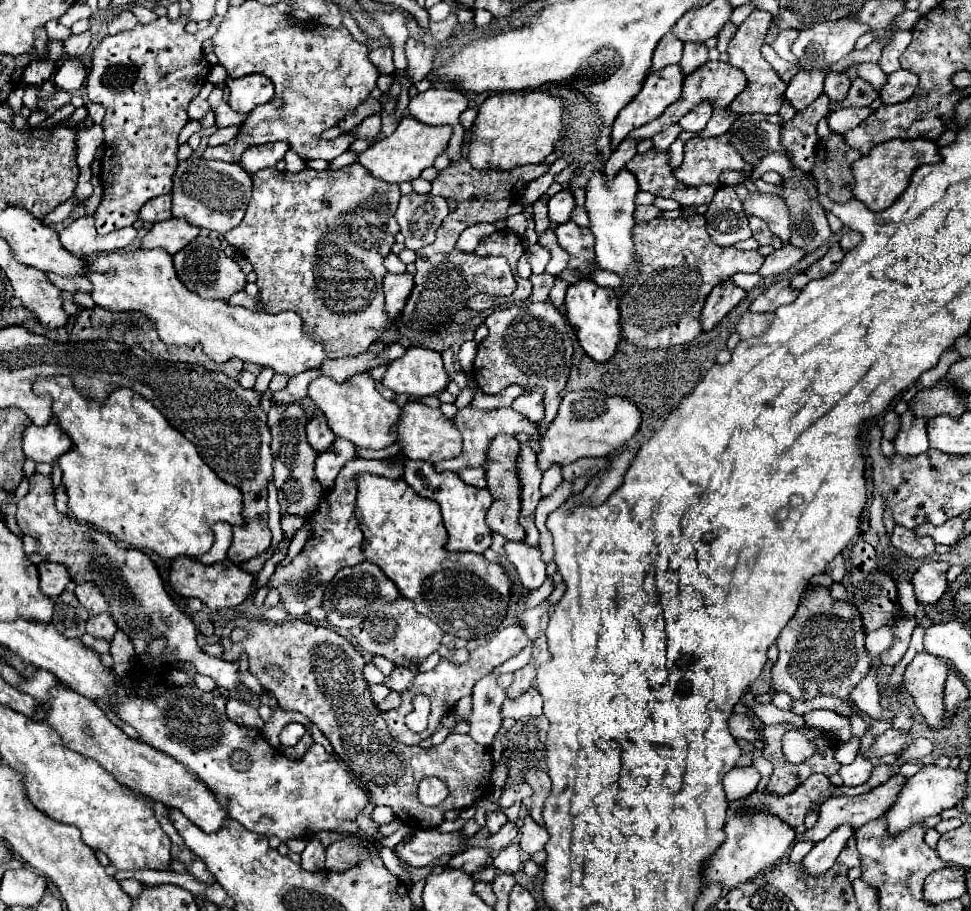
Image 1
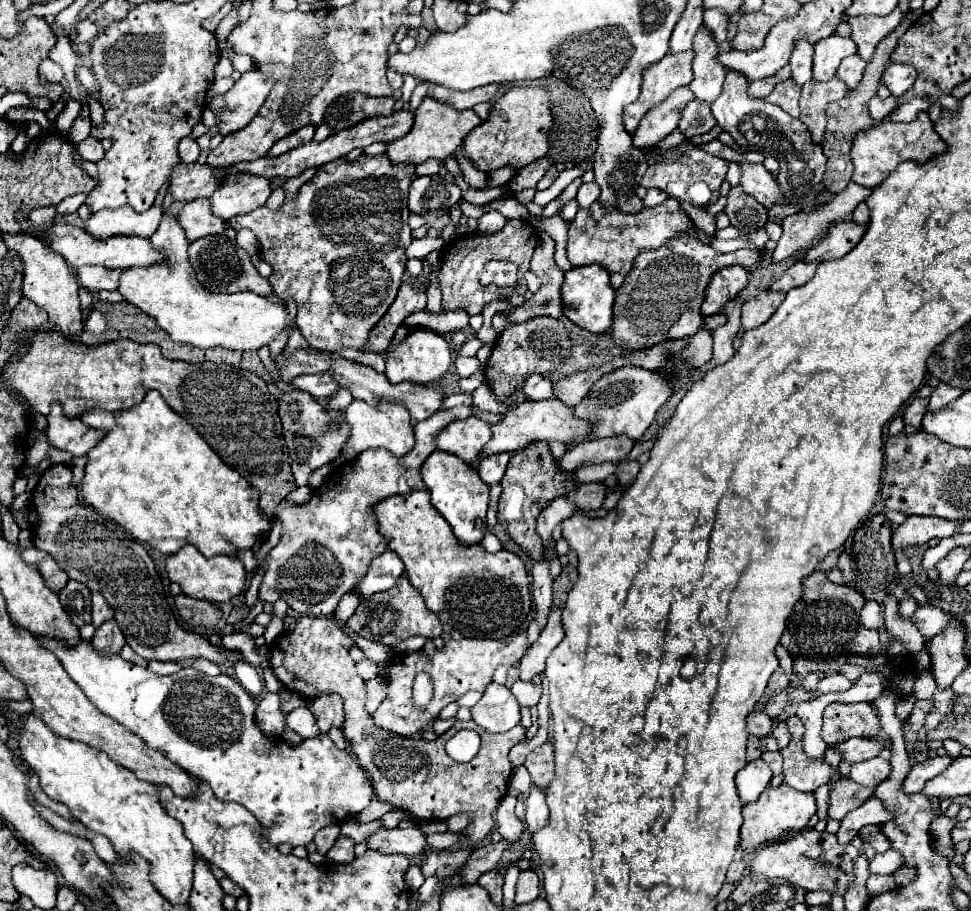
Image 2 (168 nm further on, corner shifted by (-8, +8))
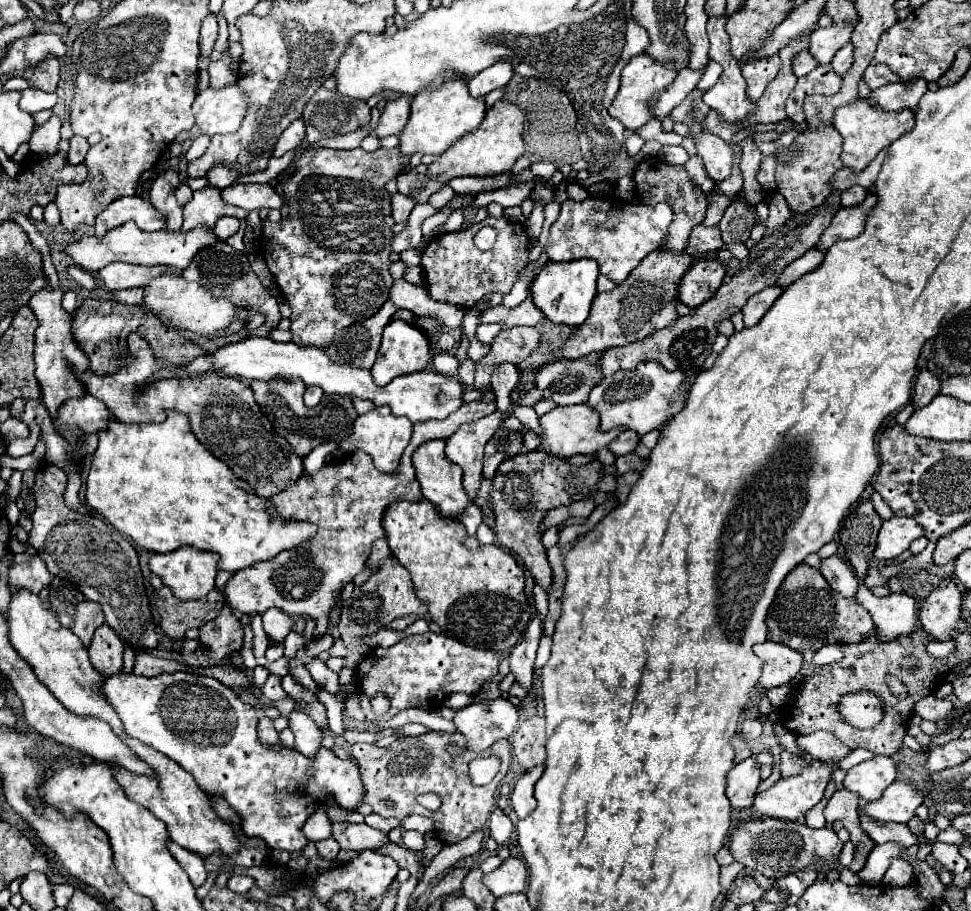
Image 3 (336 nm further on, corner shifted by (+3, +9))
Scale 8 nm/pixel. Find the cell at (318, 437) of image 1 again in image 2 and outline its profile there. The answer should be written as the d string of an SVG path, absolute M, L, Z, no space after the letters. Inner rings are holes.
M339 388L339 392L329 400L327 408L345 408L349 406L349 402L353 402L353 396L347 388Z

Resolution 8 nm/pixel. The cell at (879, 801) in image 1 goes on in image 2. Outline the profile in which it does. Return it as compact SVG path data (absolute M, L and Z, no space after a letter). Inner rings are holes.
M945 754L945 756L929 758L929 760L925 760L925 762L919 764L919 766L913 766L911 772L909 772L909 776L907 776L905 782L903 782L905 792L907 792L907 794L921 792L923 786L925 786L925 782L931 780L931 778L935 778L935 776L941 774L943 770L947 770L953 760L955 760L955 758L951 758L951 756Z

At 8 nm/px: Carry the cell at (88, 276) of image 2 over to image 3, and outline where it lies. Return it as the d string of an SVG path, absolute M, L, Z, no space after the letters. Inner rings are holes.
M110 263L104 269L98 271L98 281L108 289L134 289L146 285L150 277L156 277L158 273L172 271L172 273L182 273L180 269L174 267L140 267L140 265L130 265L130 263Z

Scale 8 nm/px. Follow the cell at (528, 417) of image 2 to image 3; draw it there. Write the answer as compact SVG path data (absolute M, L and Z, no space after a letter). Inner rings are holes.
M558 405L556 409L552 409L546 415L540 415L540 427L542 427L542 435L538 435L542 439L540 451L550 453L550 455L558 455L558 457L572 457L578 453L590 455L596 453L598 449L606 447L622 429L614 429L614 431L600 431L598 429L598 413L594 409L586 409L584 405Z

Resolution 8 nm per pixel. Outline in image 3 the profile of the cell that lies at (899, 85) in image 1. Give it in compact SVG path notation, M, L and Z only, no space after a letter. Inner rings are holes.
M870 65L864 73L864 81L868 83L870 89L878 89L878 87L888 85L888 83L898 83L900 77L894 75L888 65Z

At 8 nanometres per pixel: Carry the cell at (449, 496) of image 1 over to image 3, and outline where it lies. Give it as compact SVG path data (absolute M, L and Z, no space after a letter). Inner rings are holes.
M426 441L424 445L420 445L420 449L414 451L412 463L416 469L416 479L422 487L424 499L434 503L434 507L442 517L460 519L460 515L470 505L470 497L462 487L462 469L444 457L444 445L446 445L444 441Z

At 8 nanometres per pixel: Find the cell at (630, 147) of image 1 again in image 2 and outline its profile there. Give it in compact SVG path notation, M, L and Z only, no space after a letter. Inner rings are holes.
M681 86L673 90L663 102L659 102L655 108L651 108L643 120L639 122L635 134L633 134L633 146L635 148L651 148L665 136L669 136L679 120L681 120L681 110L687 102L693 100L693 92L689 86Z

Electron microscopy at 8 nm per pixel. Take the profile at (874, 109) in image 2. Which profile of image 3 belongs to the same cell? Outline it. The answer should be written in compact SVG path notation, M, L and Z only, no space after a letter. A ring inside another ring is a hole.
M918 79L914 83L894 83L880 87L876 91L870 91L868 101L878 105L884 111L900 111L900 109L914 109L918 107L918 101L928 91L926 81Z

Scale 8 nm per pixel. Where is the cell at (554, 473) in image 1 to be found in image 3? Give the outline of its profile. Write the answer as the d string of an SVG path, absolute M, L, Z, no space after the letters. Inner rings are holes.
M622 431L614 441L608 443L608 449L614 453L614 455L626 455L626 453L632 453L632 449L636 447L636 433L634 431Z

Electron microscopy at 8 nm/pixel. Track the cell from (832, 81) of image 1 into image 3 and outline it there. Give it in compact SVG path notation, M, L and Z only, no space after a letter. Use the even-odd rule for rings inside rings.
M848 43L848 45L844 45L836 55L834 55L834 59L832 59L832 69L840 75L840 77L844 77L846 73L848 73L848 69L852 67L852 43Z

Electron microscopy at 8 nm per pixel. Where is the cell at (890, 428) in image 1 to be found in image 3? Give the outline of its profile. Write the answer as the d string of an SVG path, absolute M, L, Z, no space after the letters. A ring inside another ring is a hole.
M922 371L914 385L914 395L912 395L914 409L926 407L934 399L934 395L938 395L938 385L940 385L938 377L934 377L930 371Z

